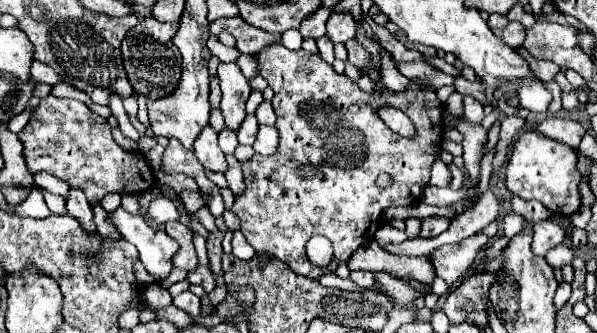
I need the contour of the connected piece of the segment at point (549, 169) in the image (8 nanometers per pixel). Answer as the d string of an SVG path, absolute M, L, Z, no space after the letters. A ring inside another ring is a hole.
M529 130L515 142L513 154L507 164L507 188L523 200L539 200L547 210L561 216L571 216L581 206L581 196L577 192L581 172L577 168L577 150Z

